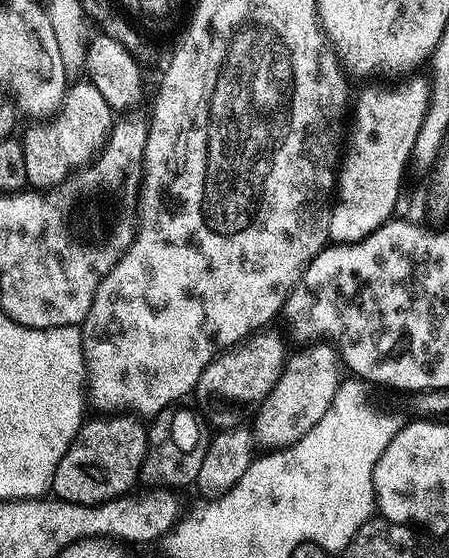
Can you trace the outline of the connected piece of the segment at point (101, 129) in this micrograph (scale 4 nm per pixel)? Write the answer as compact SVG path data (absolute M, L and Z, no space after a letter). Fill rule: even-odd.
M90 82L72 85L67 91L62 109L54 120L46 124L32 125L35 127L27 135L22 135L28 187L58 188L67 182L107 145L112 125L113 111L109 104L105 104L105 96L101 96L101 92L97 92L97 88Z

